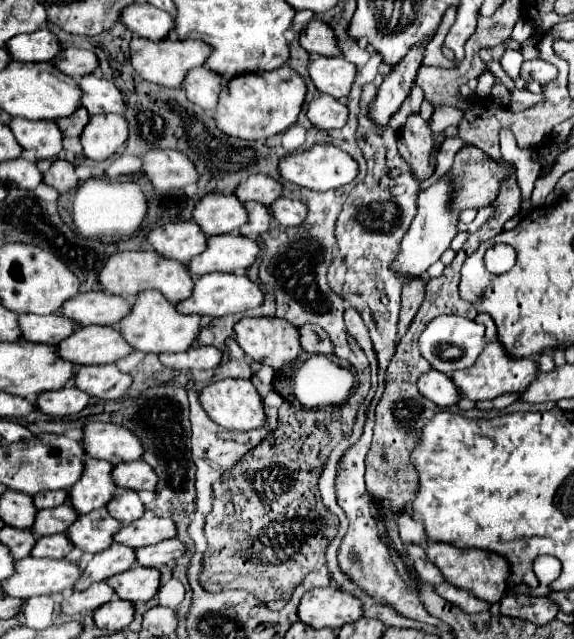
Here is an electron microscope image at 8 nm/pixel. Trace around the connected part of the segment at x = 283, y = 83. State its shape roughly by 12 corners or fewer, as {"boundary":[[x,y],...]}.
{"boundary":[[287,65],[221,89],[217,129],[247,141],[295,125],[303,79]]}

